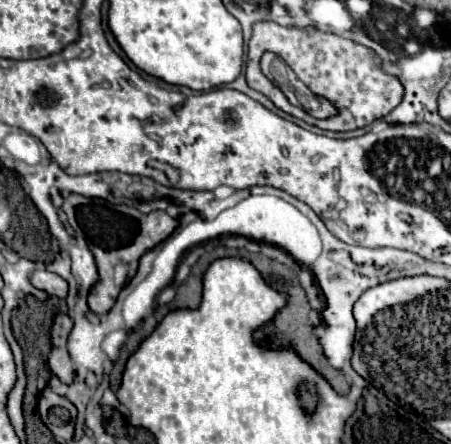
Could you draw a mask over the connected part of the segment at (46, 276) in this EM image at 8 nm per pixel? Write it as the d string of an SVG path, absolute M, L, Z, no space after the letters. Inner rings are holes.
M36 269L30 275L30 283L36 289L42 289L48 295L54 295L54 297L60 297L60 299L64 299L68 295L68 283L62 277L58 277L56 273L50 273L50 271L38 271Z

